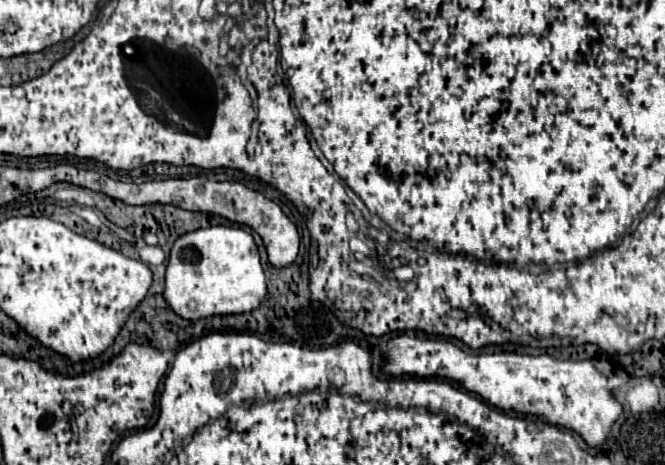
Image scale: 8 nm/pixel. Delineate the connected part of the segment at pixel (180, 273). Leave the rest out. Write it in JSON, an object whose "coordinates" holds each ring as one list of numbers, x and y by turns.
{"coordinates":[[210,226,188,232,174,242,166,268,164,298,178,316,200,320,216,314,244,314,256,310,264,296,266,276,250,232,238,226]]}

